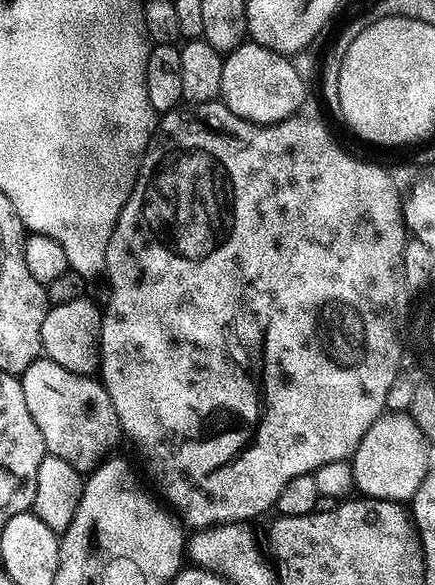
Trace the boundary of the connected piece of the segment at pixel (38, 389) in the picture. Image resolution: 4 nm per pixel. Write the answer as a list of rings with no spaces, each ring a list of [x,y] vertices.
[[[43,356],[33,360],[30,368],[19,375],[22,396],[26,396],[26,408],[42,432],[47,453],[66,460],[70,468],[91,472],[113,453],[116,441],[122,438],[118,412],[110,404],[110,396],[103,382],[86,374],[66,372],[62,364]]]

